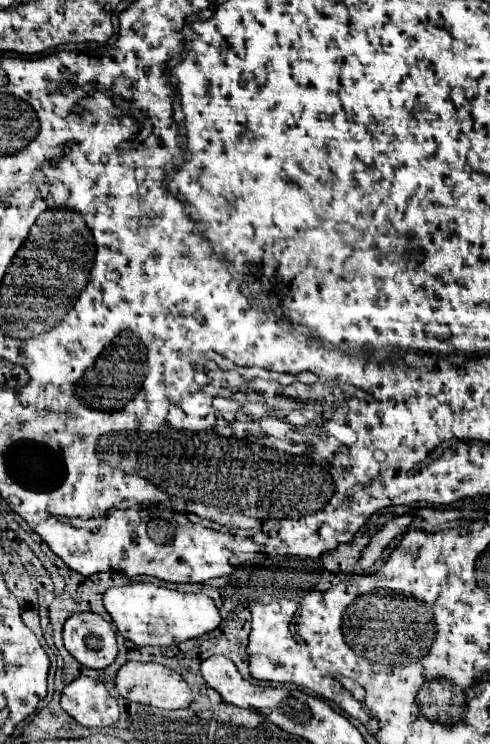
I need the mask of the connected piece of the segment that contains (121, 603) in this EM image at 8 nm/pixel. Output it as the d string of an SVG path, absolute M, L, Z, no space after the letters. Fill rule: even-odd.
M150 582L114 586L104 594L104 606L112 616L118 632L138 646L172 646L198 638L220 626L220 612L206 594L182 594Z

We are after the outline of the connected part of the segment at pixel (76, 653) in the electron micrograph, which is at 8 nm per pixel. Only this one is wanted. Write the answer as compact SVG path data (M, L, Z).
M80 612L66 620L64 646L82 666L96 670L110 666L118 654L110 622L94 612Z

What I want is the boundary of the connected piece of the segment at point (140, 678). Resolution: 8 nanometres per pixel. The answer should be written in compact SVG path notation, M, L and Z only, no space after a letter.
M126 662L116 674L116 688L126 700L166 710L188 708L188 704L192 702L192 690L184 682L184 678L172 668L156 662Z

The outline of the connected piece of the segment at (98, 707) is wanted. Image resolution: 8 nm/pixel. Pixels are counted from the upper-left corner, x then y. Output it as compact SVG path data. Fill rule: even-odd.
M78 676L70 682L60 698L62 708L86 728L112 726L118 720L118 702L110 696L100 680Z

